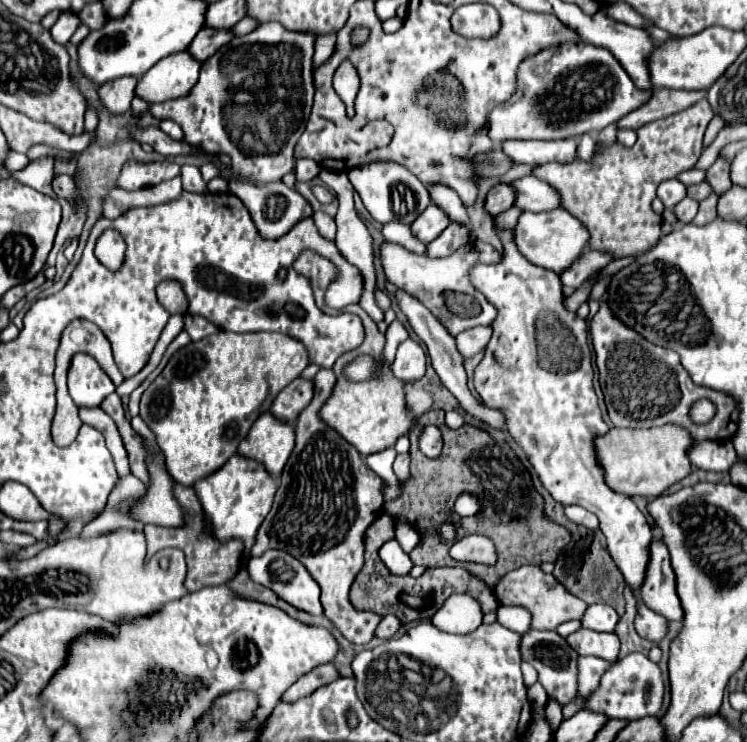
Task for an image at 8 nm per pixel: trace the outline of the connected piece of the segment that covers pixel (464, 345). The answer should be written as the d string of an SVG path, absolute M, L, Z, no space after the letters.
M477 326L477 328L471 328L471 330L457 334L455 342L457 342L457 348L461 350L461 354L465 358L469 358L469 356L475 356L477 352L485 350L491 334L493 334L491 326Z

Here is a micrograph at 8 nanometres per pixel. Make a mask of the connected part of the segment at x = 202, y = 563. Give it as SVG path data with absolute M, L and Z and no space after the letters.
M177 486L179 492L179 504L185 512L185 526L181 530L177 528L161 528L161 526L145 526L145 536L147 536L147 546L149 548L167 548L167 546L175 546L181 548L185 552L187 558L187 580L185 586L193 592L193 590L201 590L205 586L221 586L227 584L229 578L235 578L237 570L239 570L239 560L241 560L241 540L233 538L229 542L217 542L211 534L211 530L205 524L205 516L203 516L203 508L201 502L195 494L193 488L185 488L185 486Z

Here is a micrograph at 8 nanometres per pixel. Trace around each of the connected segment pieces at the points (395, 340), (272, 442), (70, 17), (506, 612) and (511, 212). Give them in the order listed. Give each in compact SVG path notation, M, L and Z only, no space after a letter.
M395 320L393 324L389 324L389 328L387 328L387 344L385 344L385 362L393 362L393 358L395 358L395 350L397 350L397 346L401 344L401 342L405 342L409 338L409 332L407 332L407 328L399 322L399 320Z
M271 412L261 414L249 430L245 442L239 446L239 454L253 460L261 460L271 476L279 476L289 454L295 446L295 424L281 422Z
M61 12L59 20L55 22L55 26L53 26L53 30L51 30L53 40L59 42L59 44L67 44L69 38L71 38L71 36L75 34L75 30L79 28L79 24L81 24L81 20L79 20L77 14L73 14L73 12Z
M501 606L497 610L497 622L513 632L525 634L531 628L531 614L525 606Z
M511 206L509 210L505 210L505 212L501 212L499 216L497 216L497 222L501 222L501 226L515 226L517 224L517 218L521 216L521 210L517 208L517 206Z

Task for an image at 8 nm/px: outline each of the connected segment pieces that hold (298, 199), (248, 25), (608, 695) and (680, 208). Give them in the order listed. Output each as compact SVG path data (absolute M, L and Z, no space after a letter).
M229 182L229 190L239 196L243 200L243 204L247 206L259 234L265 240L277 240L283 234L287 234L297 222L301 222L303 218L309 218L313 214L311 204L293 188L285 186L283 182L273 182L273 184L251 184L251 182Z
M245 16L245 18L243 18L237 26L233 26L231 30L235 32L235 36L243 36L243 34L249 34L251 30L255 30L257 26L259 26L259 22L257 22L255 18L247 18L247 16Z
M633 652L623 660L613 662L613 666L603 674L599 688L591 694L591 700L587 702L587 708L603 712L609 718L637 720L657 714L663 706L663 696L665 696L665 682L659 666L653 664L645 654Z
M685 198L685 200L681 200L681 202L675 206L675 214L677 214L679 222L689 224L689 222L695 218L697 208L699 208L699 202L697 202L697 200L693 200L693 198Z

